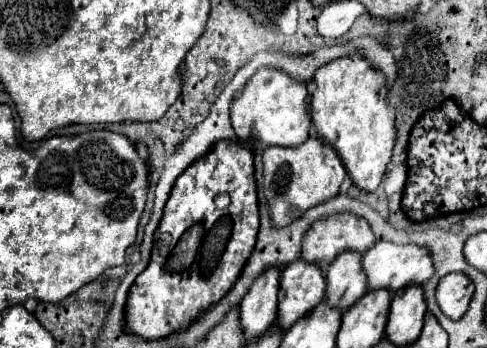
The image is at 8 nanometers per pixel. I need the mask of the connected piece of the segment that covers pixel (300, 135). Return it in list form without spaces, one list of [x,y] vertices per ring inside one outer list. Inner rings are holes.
[[[274,66],[260,68],[242,88],[242,92],[232,100],[230,118],[236,136],[244,142],[254,142],[262,148],[266,146],[294,148],[302,144],[310,136],[312,128],[306,98],[308,98],[306,82],[294,80],[292,76]]]

